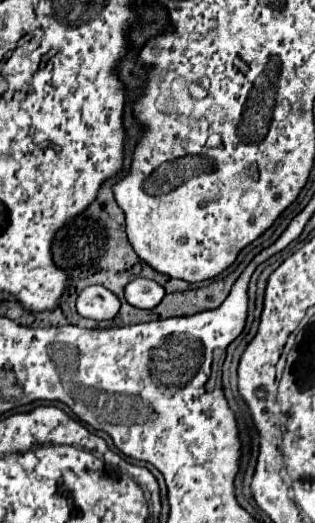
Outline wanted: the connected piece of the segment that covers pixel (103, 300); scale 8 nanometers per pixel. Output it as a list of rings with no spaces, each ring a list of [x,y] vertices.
[[[101,285],[85,287],[77,299],[77,313],[95,321],[109,321],[119,313],[119,309],[119,297]]]

